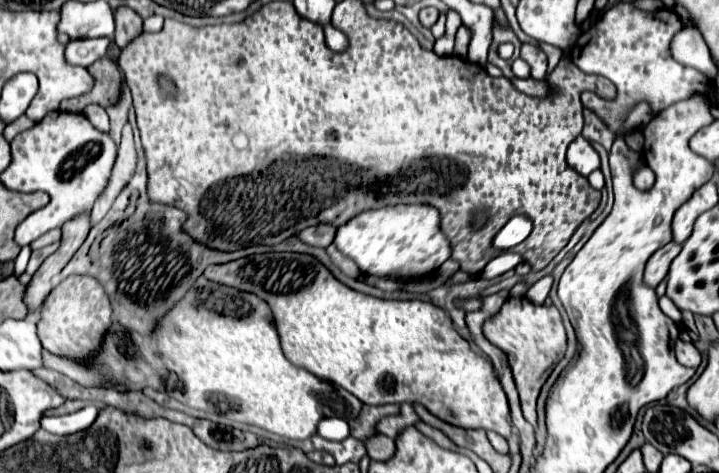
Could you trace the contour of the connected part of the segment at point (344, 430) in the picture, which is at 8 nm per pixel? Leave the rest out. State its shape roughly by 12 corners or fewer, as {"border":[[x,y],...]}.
{"border":[[341,418],[321,420],[317,434],[345,440],[349,424]]}

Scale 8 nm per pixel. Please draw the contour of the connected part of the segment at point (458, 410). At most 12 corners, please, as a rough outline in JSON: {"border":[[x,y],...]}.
{"border":[[307,254],[205,278],[275,314],[287,360],[363,404],[511,436],[491,362],[422,300]]}

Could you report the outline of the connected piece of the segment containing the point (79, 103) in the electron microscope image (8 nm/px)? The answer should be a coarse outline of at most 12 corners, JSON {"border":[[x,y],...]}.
{"border":[[109,58],[87,70],[93,90],[65,100],[63,112],[83,112],[87,104],[107,108],[117,100],[119,68]]}

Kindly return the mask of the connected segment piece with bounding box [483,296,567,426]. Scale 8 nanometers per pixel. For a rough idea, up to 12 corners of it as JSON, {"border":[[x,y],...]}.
{"border":[[509,298],[483,324],[507,354],[523,416],[565,356],[555,306]]}

